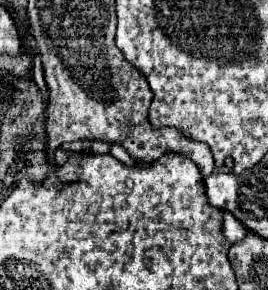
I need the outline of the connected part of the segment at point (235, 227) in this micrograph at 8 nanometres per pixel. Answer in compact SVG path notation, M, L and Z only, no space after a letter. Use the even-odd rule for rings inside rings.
M222 212L224 214L224 236L234 244L238 240L242 240L246 236L246 228L242 226L242 222L238 222L230 212Z

